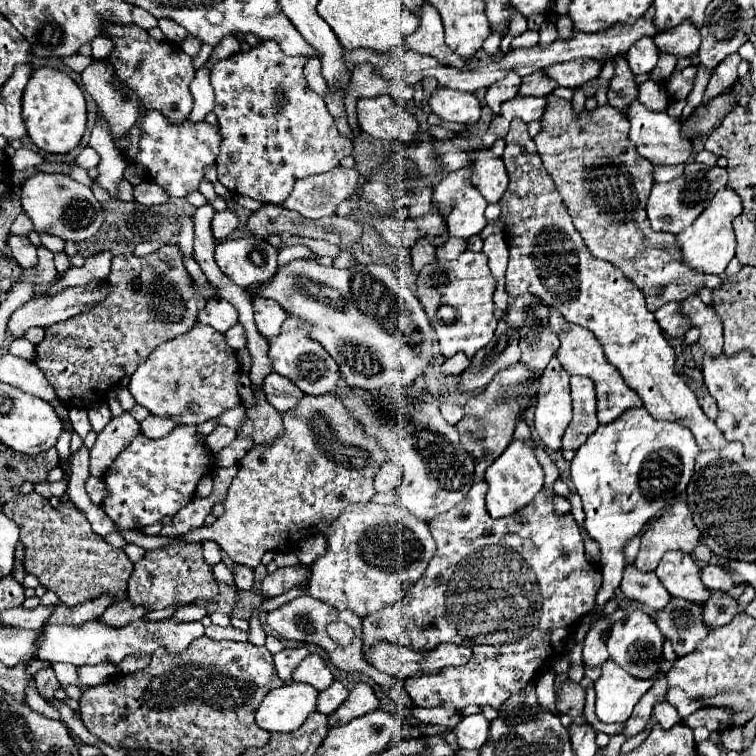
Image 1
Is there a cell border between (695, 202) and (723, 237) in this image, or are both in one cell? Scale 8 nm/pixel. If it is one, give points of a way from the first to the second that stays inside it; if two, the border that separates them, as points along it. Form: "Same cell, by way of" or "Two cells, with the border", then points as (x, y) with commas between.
Two cells, with the border (676, 236), (699, 218), (699, 215), (703, 213), (706, 206), (710, 204), (710, 200), (715, 196), (715, 193), (724, 189), (724, 186), (728, 186)

